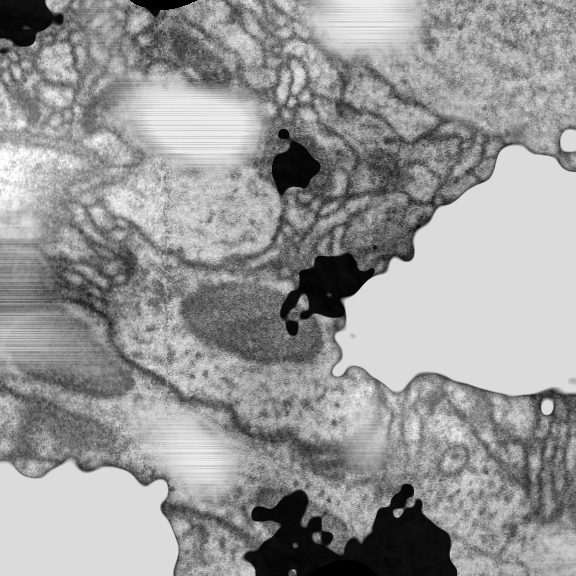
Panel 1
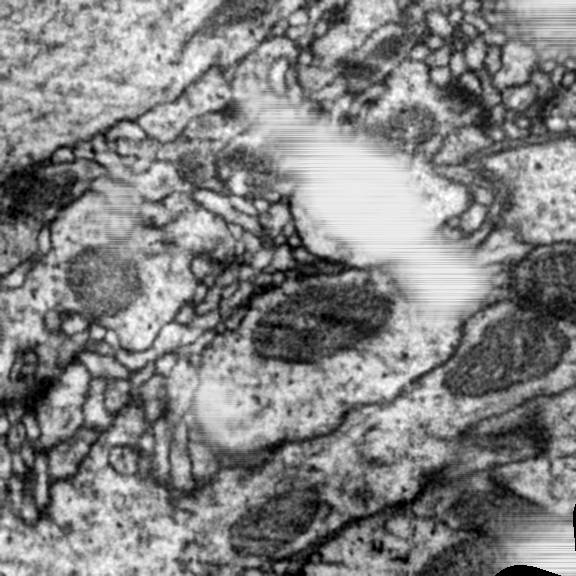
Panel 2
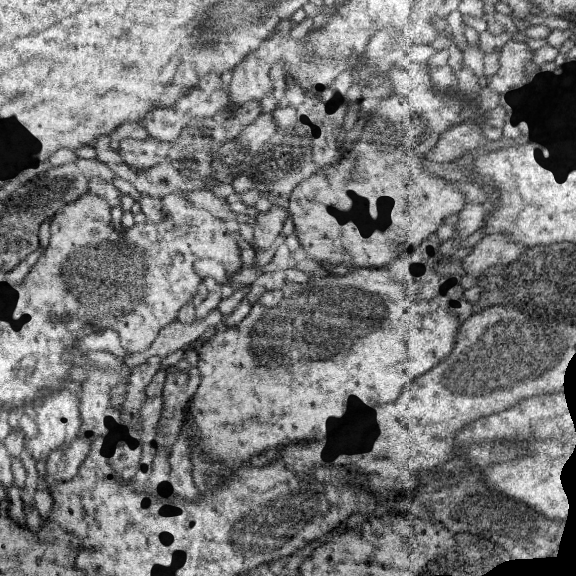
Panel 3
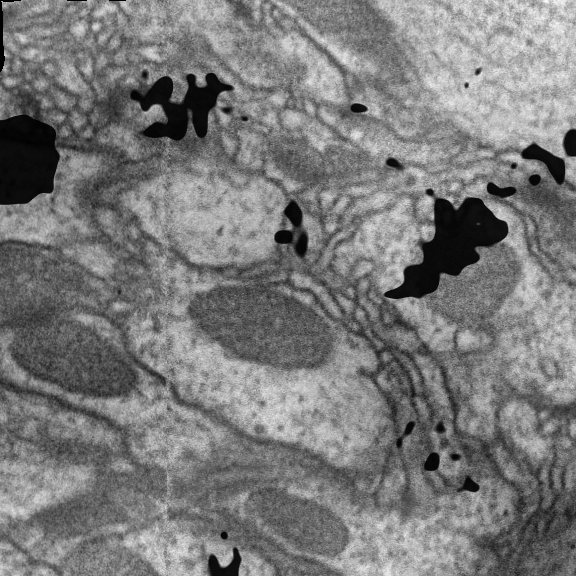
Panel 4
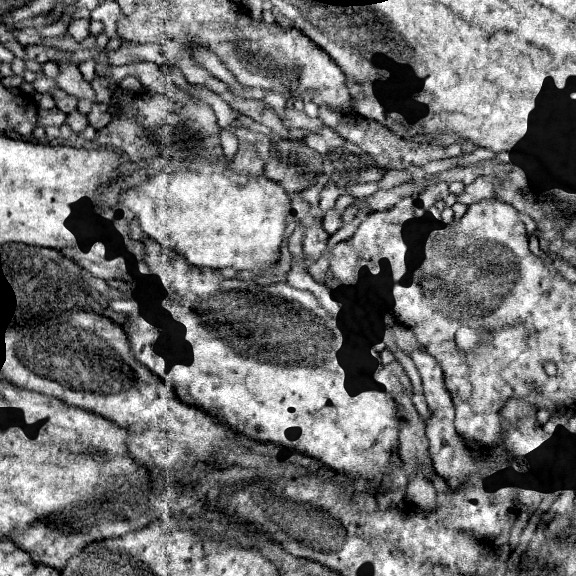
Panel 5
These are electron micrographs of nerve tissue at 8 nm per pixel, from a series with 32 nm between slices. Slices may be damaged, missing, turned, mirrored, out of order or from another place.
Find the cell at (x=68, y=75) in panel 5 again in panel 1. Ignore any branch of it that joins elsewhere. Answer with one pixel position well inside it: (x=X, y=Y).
(x=56, y=62)

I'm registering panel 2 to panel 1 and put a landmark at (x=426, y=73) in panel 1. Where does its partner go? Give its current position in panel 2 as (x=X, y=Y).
(x=149, y=73)

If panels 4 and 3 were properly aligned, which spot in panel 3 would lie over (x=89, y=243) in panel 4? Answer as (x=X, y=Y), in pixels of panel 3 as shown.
(x=486, y=243)

